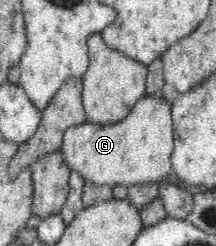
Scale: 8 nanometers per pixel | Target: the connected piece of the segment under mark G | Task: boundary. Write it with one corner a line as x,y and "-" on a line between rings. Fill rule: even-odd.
141,95
128,114
119,122
93,123
86,121
69,126
65,131
62,152
69,171
77,172
85,182
97,186
130,187
160,183
171,176
171,154
174,150
172,105
165,97

